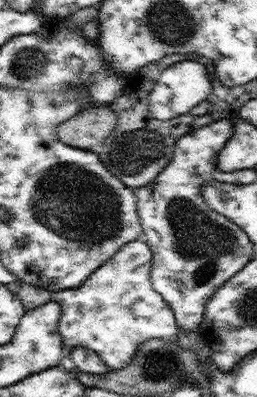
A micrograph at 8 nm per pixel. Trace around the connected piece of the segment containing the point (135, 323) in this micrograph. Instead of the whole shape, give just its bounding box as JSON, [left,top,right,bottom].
[52,242,180,372]

